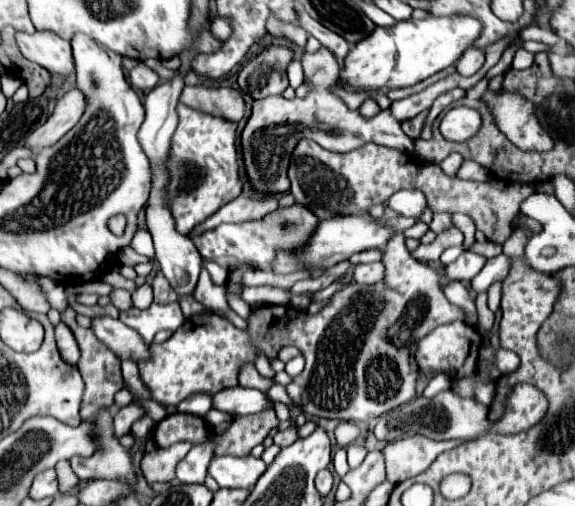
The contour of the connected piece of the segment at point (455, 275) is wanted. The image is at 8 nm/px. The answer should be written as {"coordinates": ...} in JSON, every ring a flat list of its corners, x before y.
{"coordinates":[[466,251,454,263,444,267,444,277,450,279,450,281,464,281,464,283,468,283,474,275,480,273,484,263,486,263,486,257,482,257,478,253,472,253,472,251]]}

